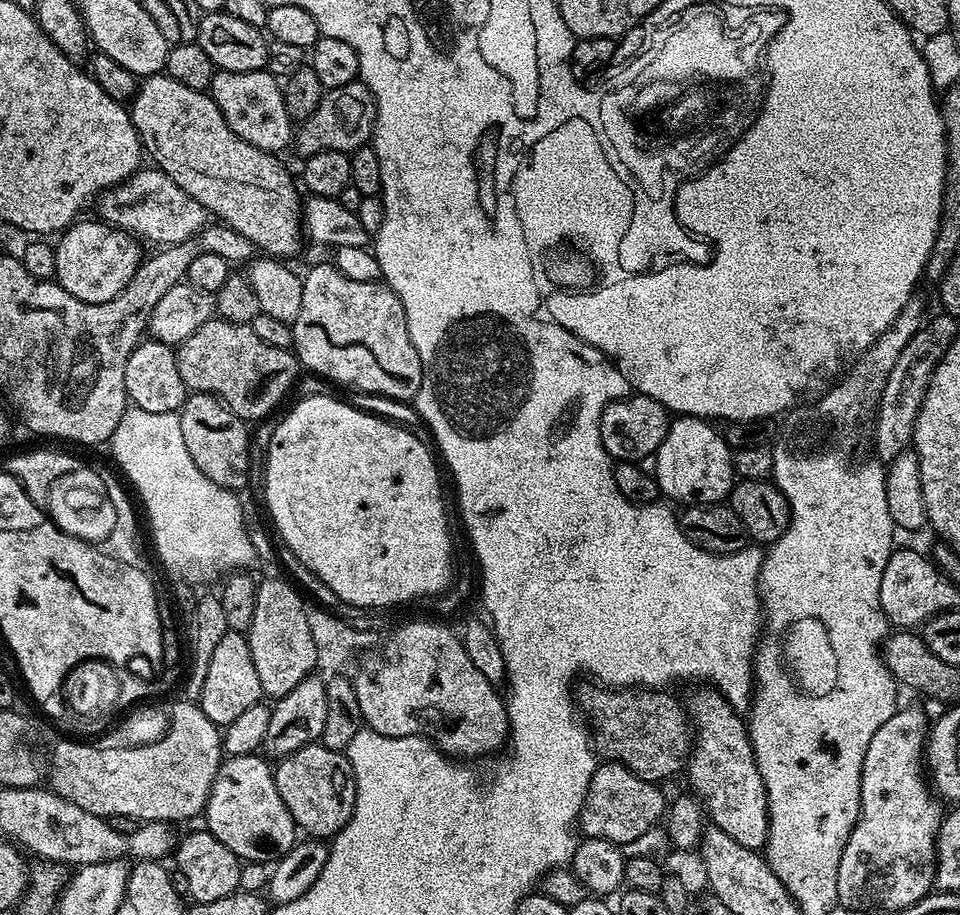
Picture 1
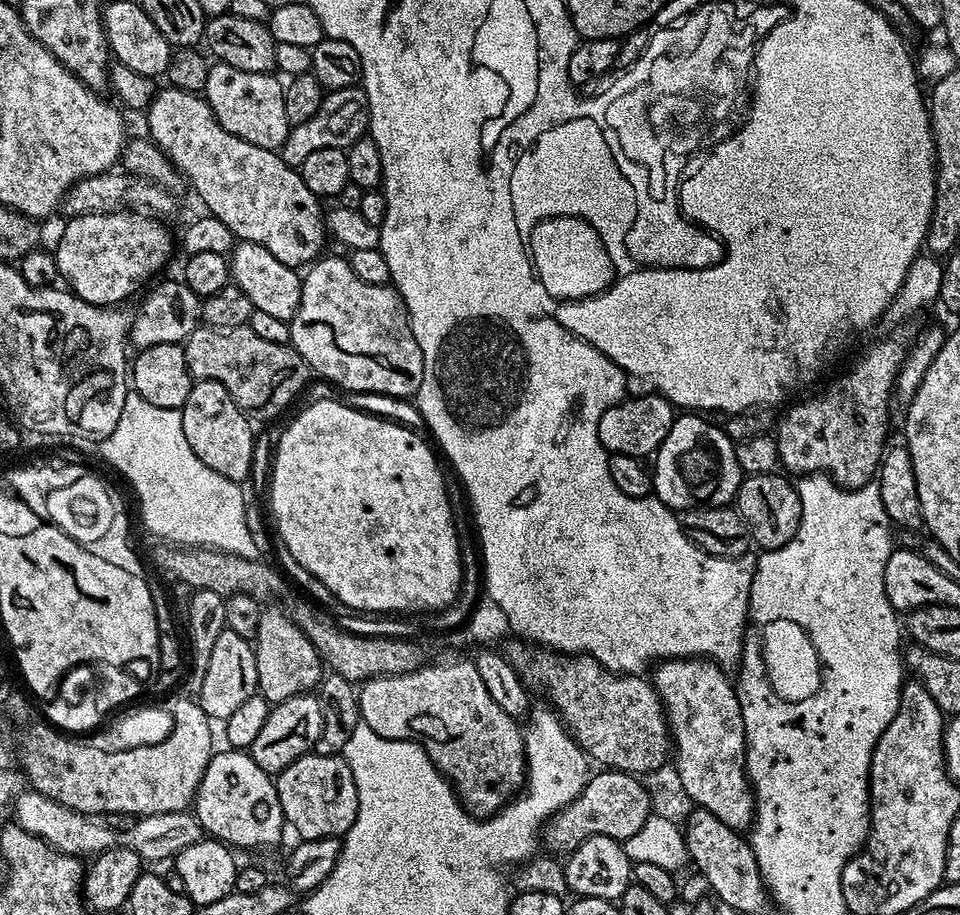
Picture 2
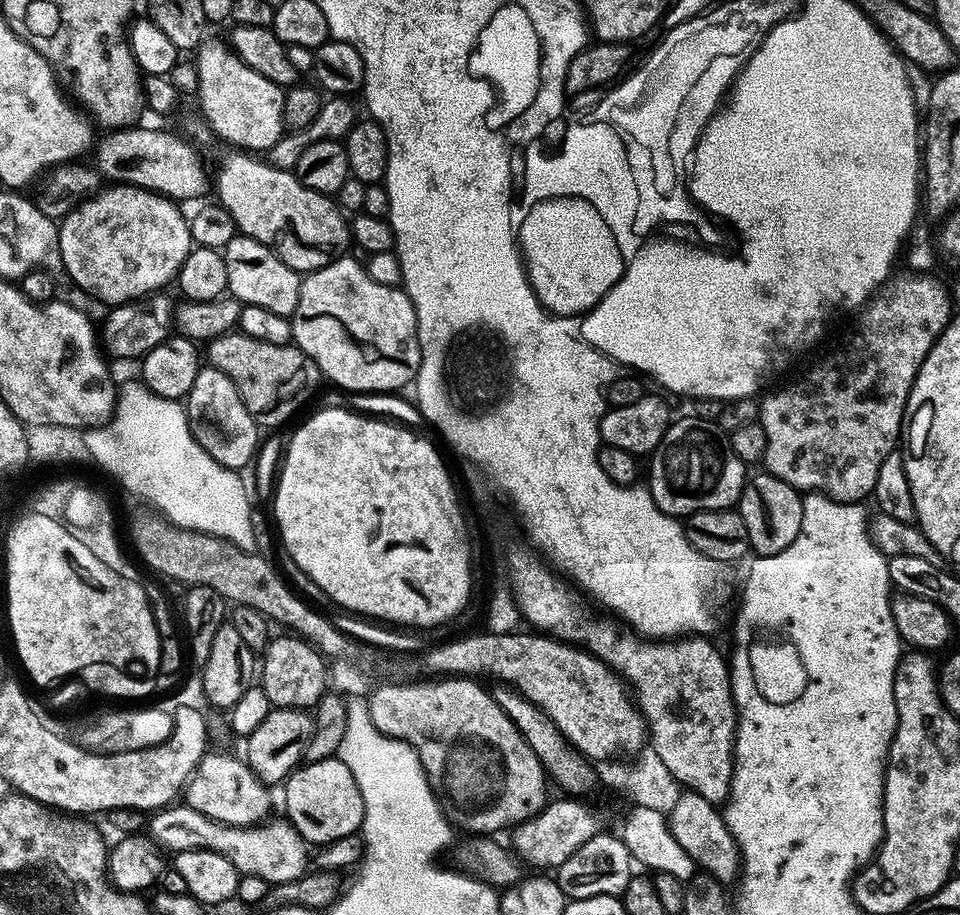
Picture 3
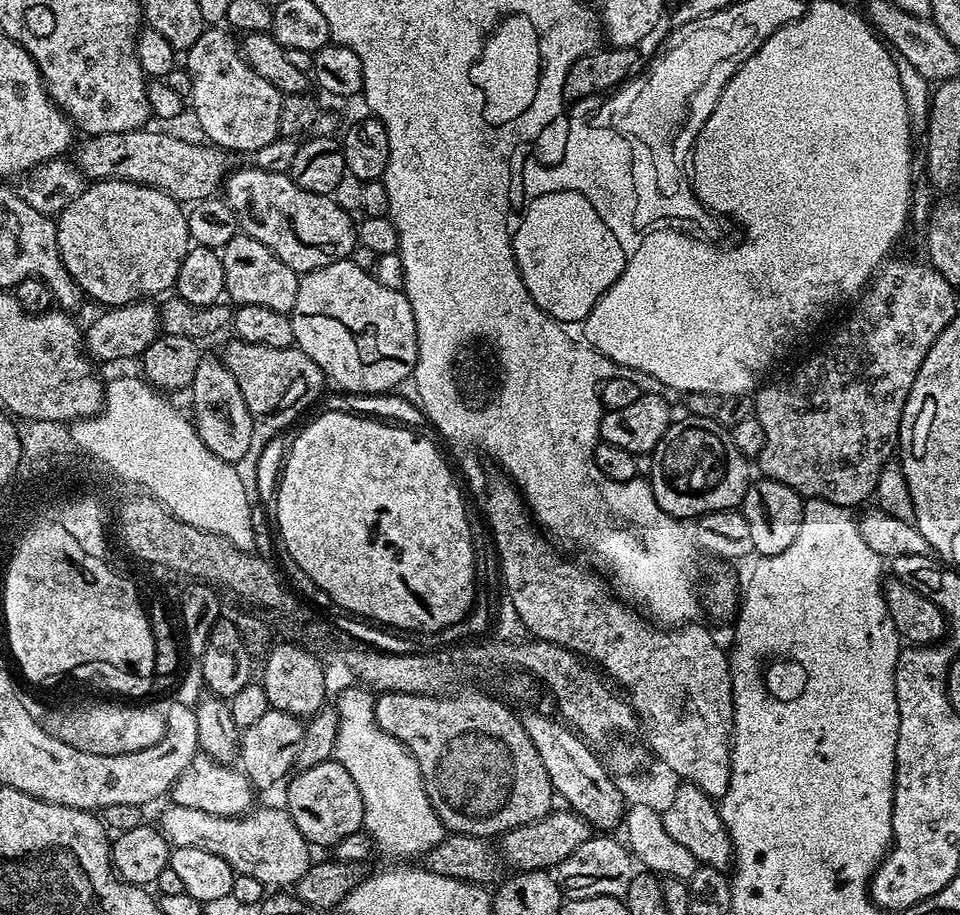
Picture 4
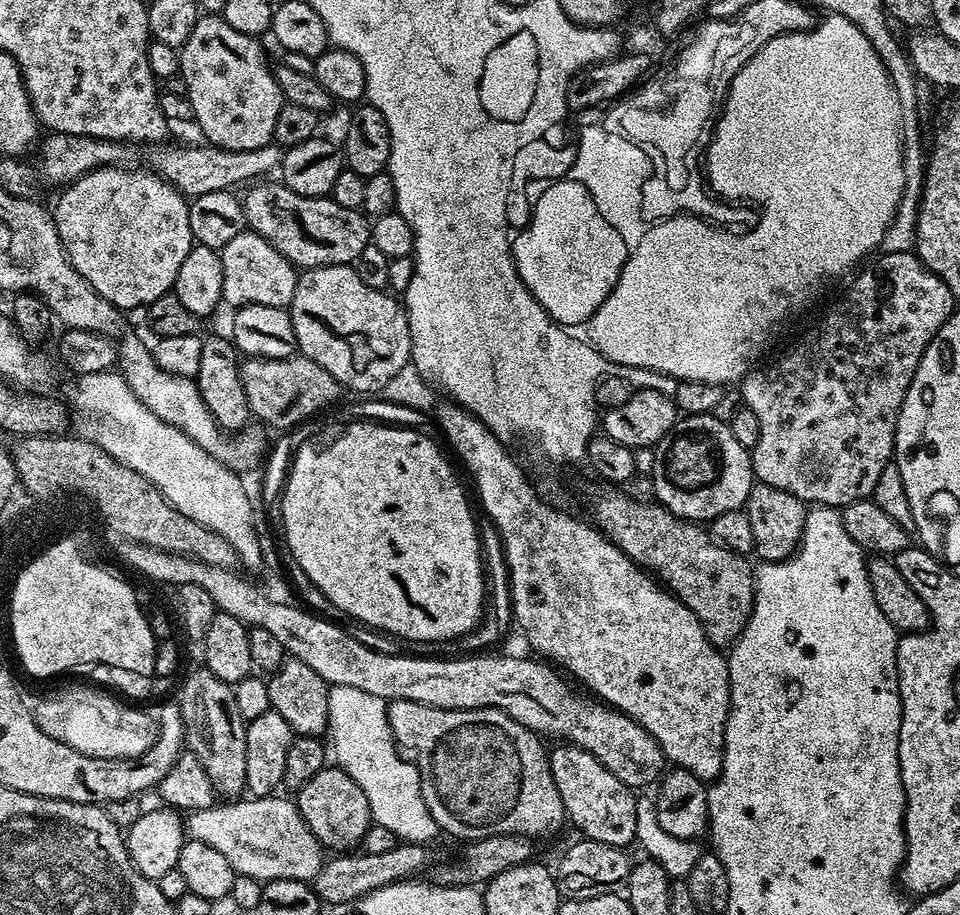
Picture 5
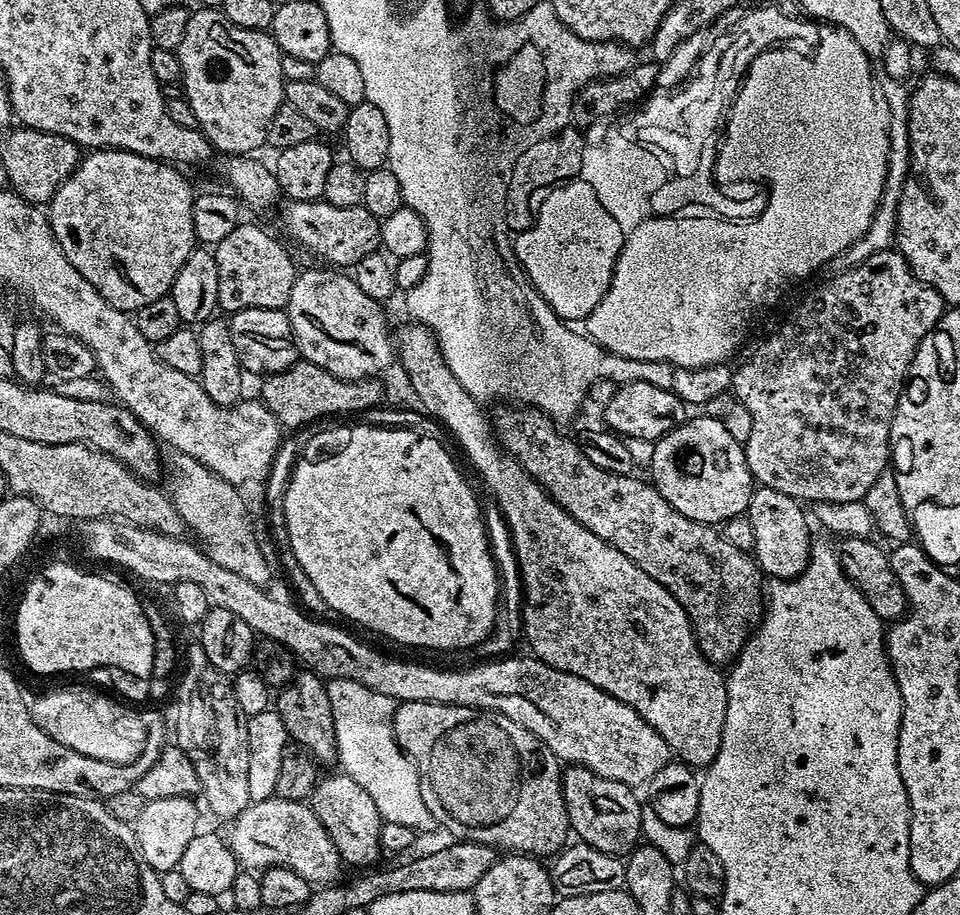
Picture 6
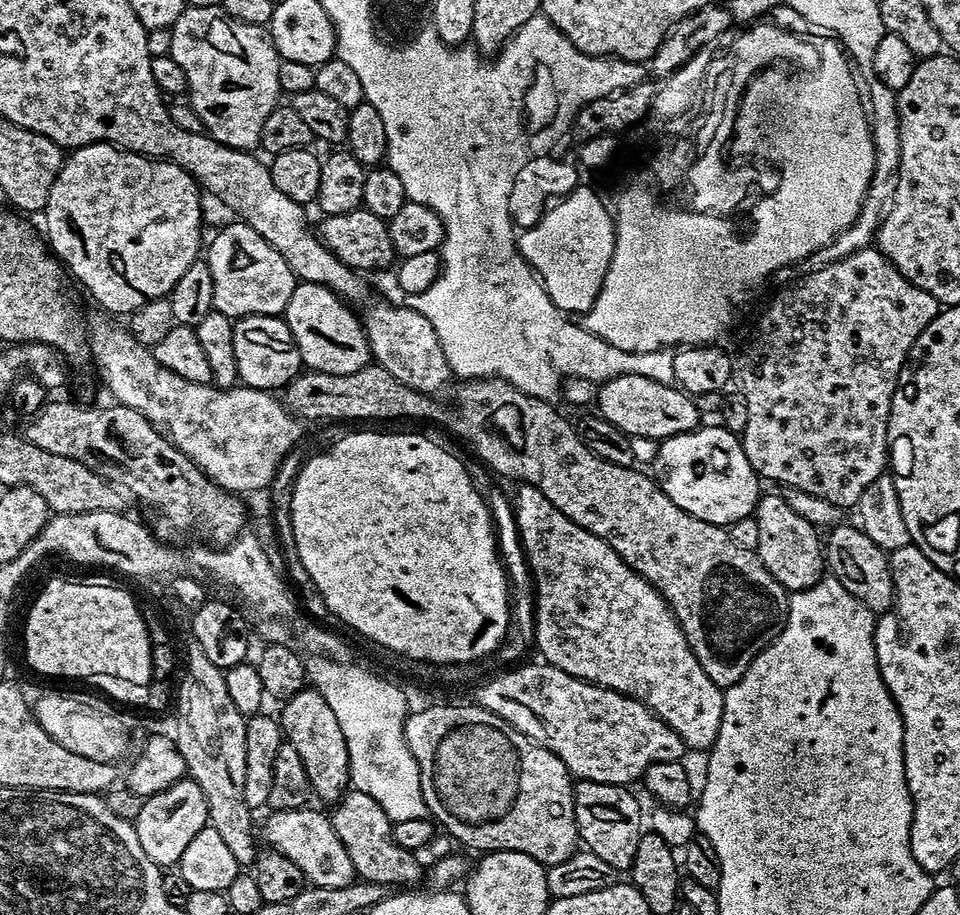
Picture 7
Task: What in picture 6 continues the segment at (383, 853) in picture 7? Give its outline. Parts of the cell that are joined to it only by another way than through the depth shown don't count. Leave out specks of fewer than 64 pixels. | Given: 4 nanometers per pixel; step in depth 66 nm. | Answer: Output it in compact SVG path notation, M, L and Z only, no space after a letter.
M337 774L337 776L328 776L317 783L312 791L310 805L314 814L318 816L318 821L322 822L327 834L337 852L341 861L345 865L353 864L356 870L368 870L373 867L372 864L379 856L382 856L380 847L380 826L381 818L378 814L378 806L374 806L374 798L354 782L354 778Z

